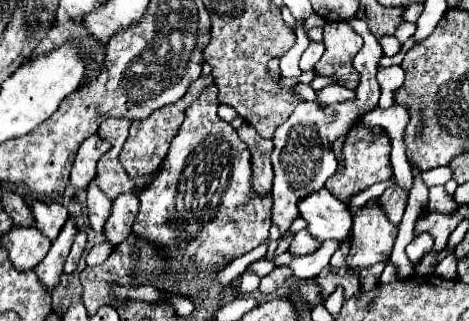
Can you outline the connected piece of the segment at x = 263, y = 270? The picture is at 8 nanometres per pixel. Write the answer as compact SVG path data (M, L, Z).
M266 257L250 265L250 269L252 269L256 275L260 275L260 277L266 277L266 275L268 275L268 273L270 273L274 267L276 267L274 259L266 259Z

